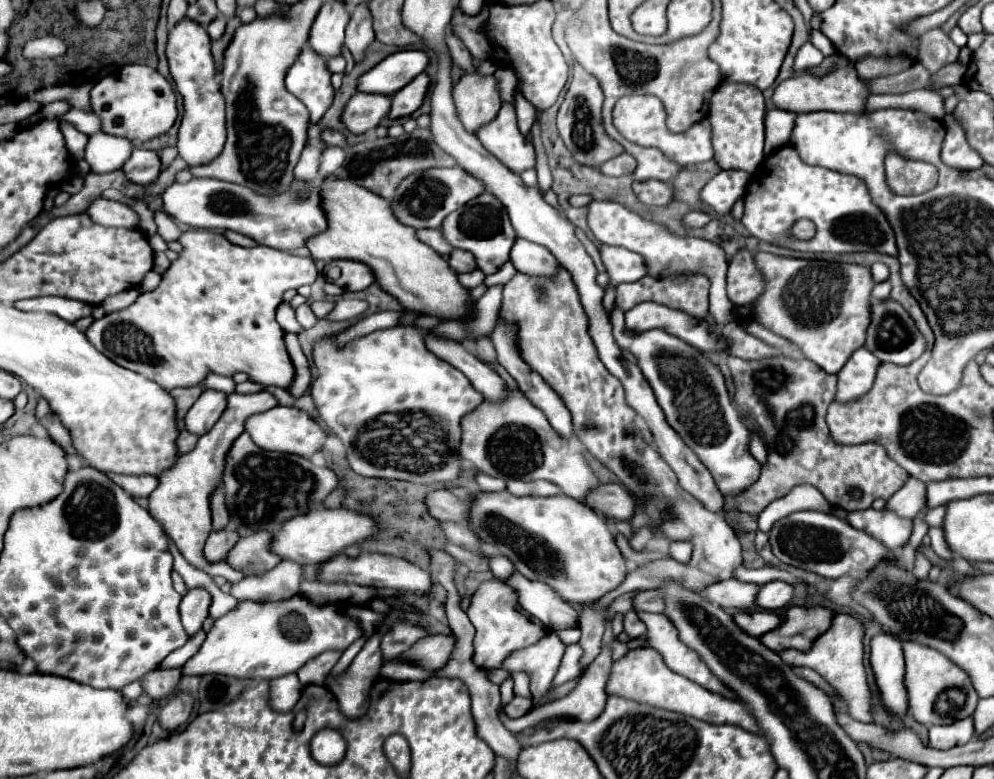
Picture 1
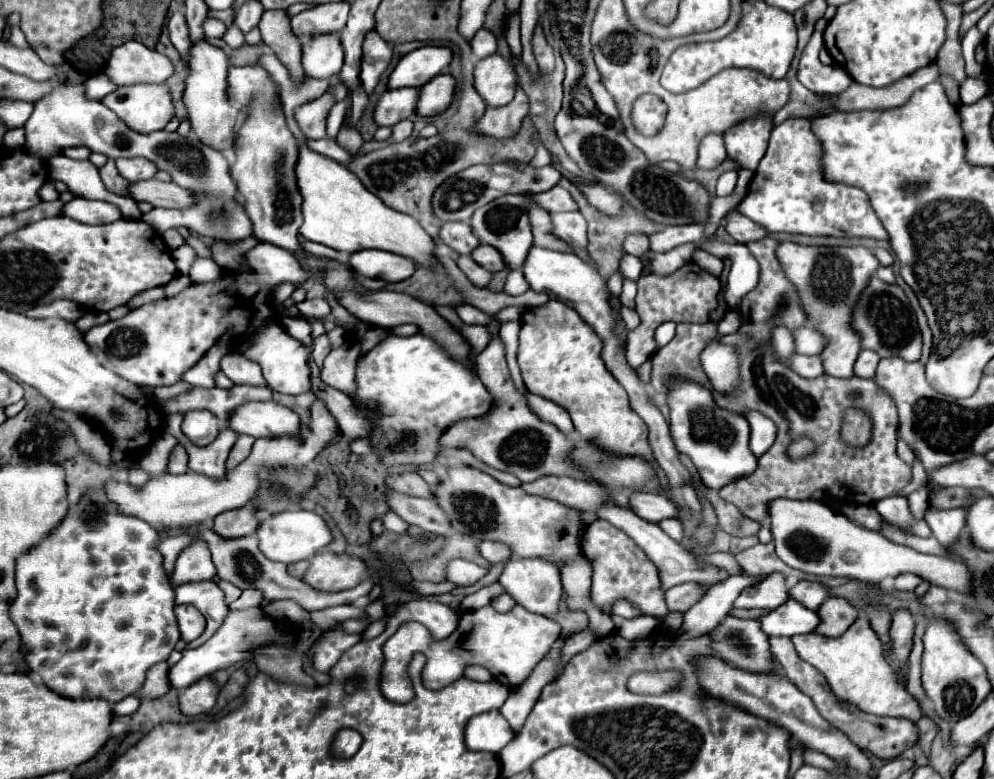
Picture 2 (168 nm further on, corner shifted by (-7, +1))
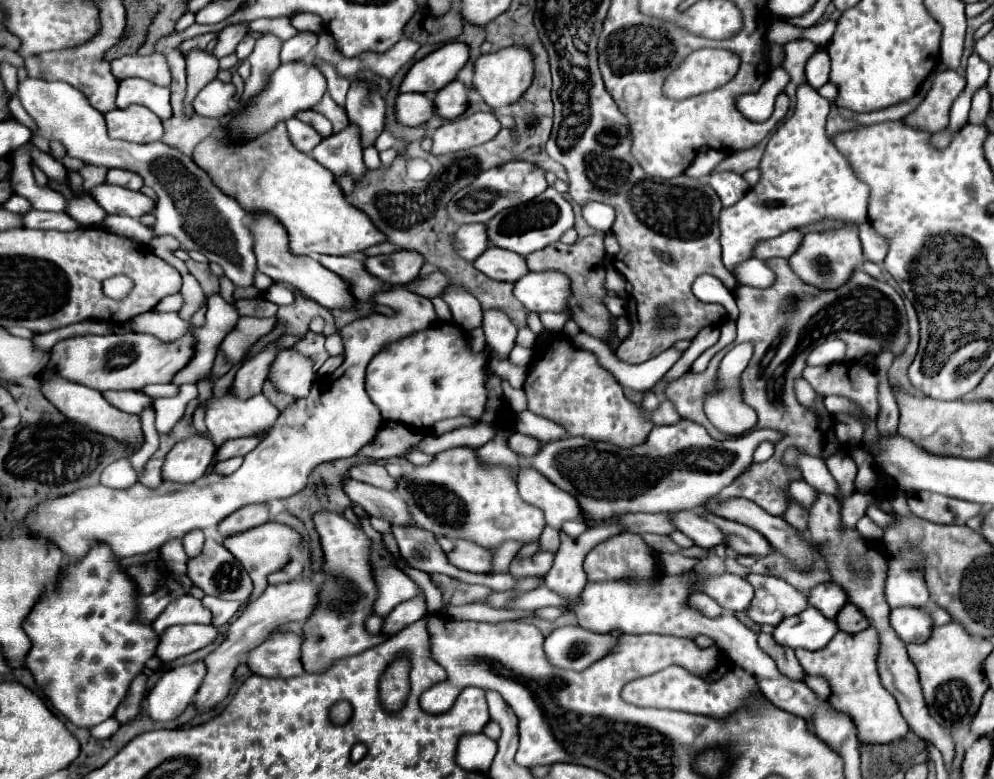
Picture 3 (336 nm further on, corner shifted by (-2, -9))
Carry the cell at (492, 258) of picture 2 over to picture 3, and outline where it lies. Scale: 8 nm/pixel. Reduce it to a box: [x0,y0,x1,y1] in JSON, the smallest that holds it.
[474,247,528,281]

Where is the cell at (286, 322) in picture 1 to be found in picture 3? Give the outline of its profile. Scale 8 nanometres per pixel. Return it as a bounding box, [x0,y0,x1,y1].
[326,333,344,355]

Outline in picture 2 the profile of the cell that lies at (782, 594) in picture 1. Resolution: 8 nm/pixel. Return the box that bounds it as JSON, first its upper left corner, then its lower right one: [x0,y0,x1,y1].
[789,581,827,609]

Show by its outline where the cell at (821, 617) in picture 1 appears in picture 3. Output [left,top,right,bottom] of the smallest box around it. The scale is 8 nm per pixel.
[836,603,870,633]

